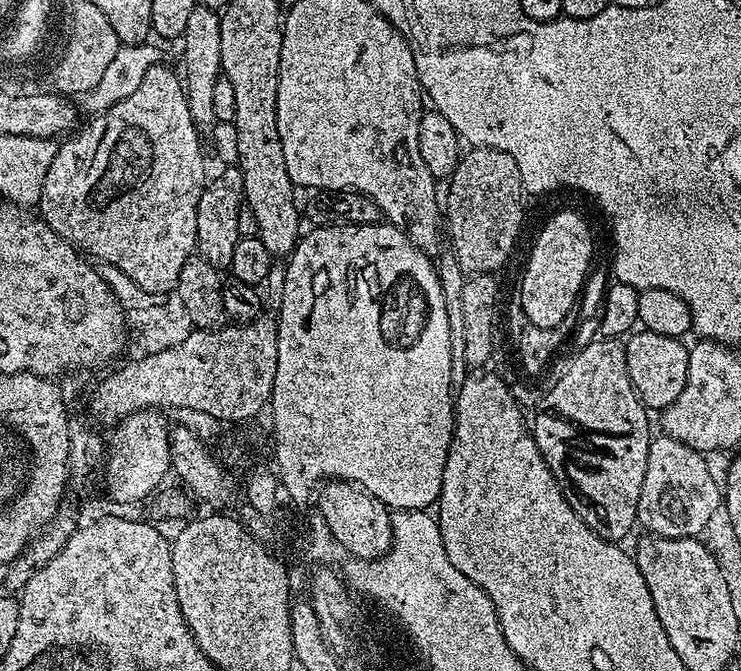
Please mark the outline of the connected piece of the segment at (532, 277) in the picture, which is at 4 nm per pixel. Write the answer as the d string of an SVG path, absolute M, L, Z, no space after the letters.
M566 212L563 216L552 216L540 232L540 240L532 244L532 257L524 268L524 277L520 280L520 308L524 311L524 320L534 326L558 326L558 322L569 319L572 307L577 307L584 290L585 280L590 275L588 263L592 260L592 232L588 224L576 212Z

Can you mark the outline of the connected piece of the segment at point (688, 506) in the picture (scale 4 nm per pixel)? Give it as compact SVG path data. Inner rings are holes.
M660 434L649 439L646 454L646 478L642 478L642 498L638 498L639 527L654 536L693 538L711 522L722 508L722 488L712 473L705 453L694 450L674 438Z

